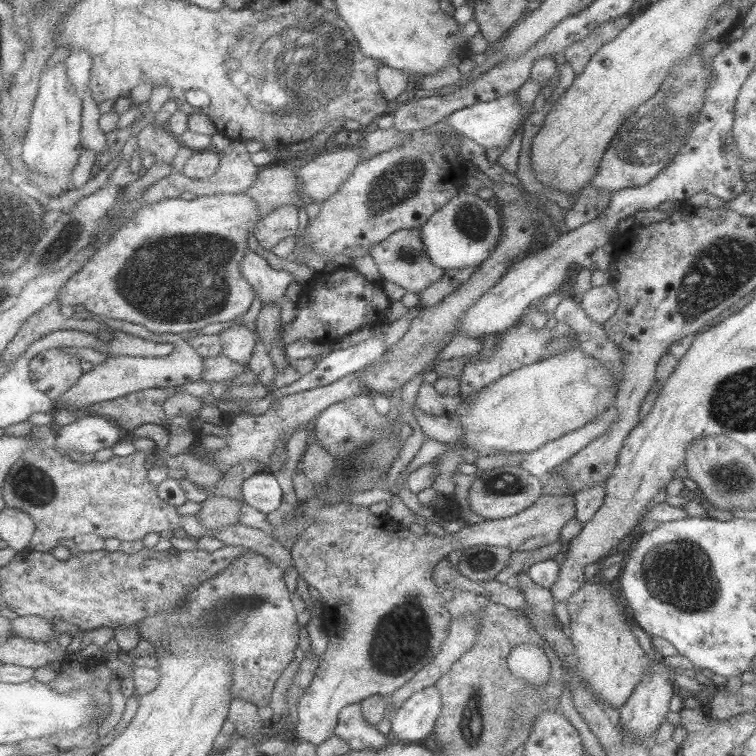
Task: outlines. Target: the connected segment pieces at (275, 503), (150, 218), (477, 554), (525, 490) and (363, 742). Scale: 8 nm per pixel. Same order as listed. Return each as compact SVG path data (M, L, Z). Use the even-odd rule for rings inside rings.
M269 471L248 478L244 487L245 502L263 513L276 512L284 502L284 488Z
M214 194L208 196L200 196L193 200L185 200L181 197L166 198L162 202L154 202L144 206L140 213L128 222L123 230L120 230L115 238L94 256L94 259L87 264L77 275L75 275L67 286L62 288L59 295L59 302L62 306L78 306L85 305L86 309L94 312L96 315L104 314L109 318L117 318L118 320L126 320L133 324L141 324L153 331L154 333L166 334L166 332L180 334L194 332L210 326L216 322L232 322L236 318L244 318L250 308L254 306L257 291L253 285L244 277L243 263L250 251L250 232L255 233L259 223L262 222L262 215L259 214L260 206L258 202L250 194Z
M476 545L464 548L458 568L476 582L492 580L503 568L509 568L513 550L508 547Z
M506 464L506 466L488 469L477 477L469 493L470 507L474 512L488 519L500 519L522 513L524 509L535 505L544 493L544 484L541 479L530 471L524 470L521 465Z
M355 703L342 710L340 725L336 736L345 740L355 750L379 750L394 745L375 725L372 725L364 713L363 705Z

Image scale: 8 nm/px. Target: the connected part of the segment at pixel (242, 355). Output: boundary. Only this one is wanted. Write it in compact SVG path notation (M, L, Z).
M243 323L232 325L220 335L224 342L223 355L248 365L258 346L259 334L254 325L244 325Z

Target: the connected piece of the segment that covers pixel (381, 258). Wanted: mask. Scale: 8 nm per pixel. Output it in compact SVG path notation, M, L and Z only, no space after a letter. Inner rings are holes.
M423 228L404 229L396 232L385 242L380 242L371 251L382 271L385 281L395 283L403 287L406 292L420 293L432 284L438 282L442 276L446 276L446 270L437 266L434 260L427 254L428 246L424 239Z

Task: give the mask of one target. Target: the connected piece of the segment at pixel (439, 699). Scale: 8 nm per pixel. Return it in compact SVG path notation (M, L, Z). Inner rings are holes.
M436 686L422 689L393 718L392 729L401 742L428 738L443 717L443 693Z

